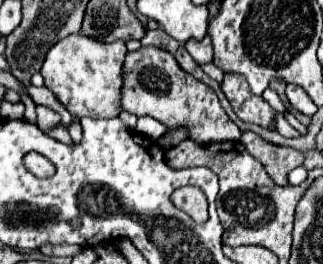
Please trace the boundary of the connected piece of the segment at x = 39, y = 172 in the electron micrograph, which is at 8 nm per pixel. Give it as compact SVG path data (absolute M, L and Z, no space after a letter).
M29 153L25 157L25 165L29 171L33 171L33 175L37 177L49 177L53 173L53 165L43 157L43 155L35 155L35 153Z

